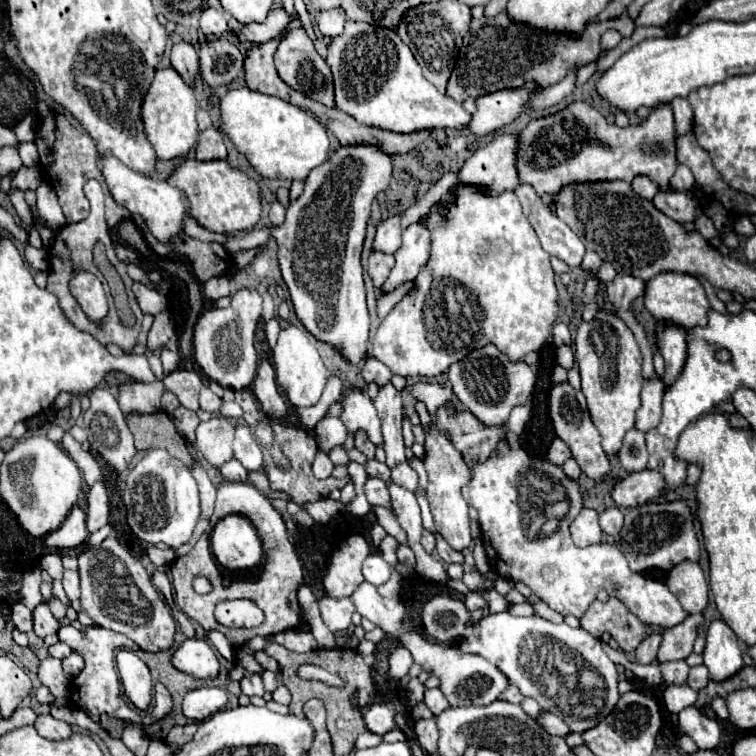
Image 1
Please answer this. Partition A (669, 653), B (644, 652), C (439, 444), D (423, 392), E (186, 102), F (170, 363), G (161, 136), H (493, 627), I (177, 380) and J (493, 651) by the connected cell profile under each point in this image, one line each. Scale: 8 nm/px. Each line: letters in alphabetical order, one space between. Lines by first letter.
A
B
C
D
E G
F
H J
I

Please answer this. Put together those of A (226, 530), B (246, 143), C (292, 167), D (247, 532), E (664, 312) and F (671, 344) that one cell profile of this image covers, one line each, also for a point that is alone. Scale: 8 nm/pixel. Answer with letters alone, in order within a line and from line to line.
A D
B C
E
F

